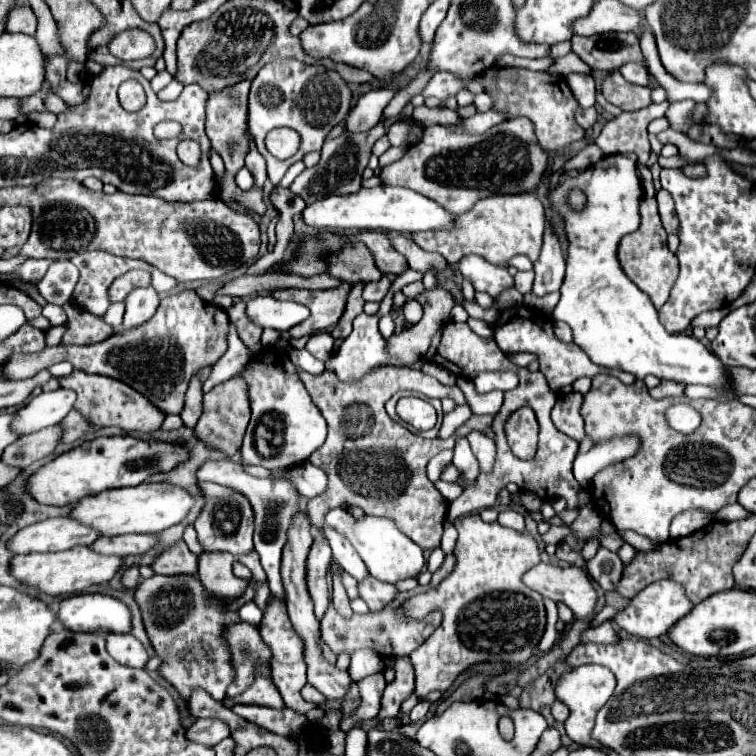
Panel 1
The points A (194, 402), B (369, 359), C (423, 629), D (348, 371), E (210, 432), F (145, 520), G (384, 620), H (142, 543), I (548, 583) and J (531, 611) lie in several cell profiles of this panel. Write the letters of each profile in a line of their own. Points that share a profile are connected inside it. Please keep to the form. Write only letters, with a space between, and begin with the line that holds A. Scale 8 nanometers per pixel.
A
B D
C G
E
F
H
I
J

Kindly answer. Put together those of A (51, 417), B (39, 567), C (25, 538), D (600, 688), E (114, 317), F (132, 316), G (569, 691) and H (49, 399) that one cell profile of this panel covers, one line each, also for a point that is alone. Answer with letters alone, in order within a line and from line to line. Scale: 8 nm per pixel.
A H
B
C
D G
E
F

